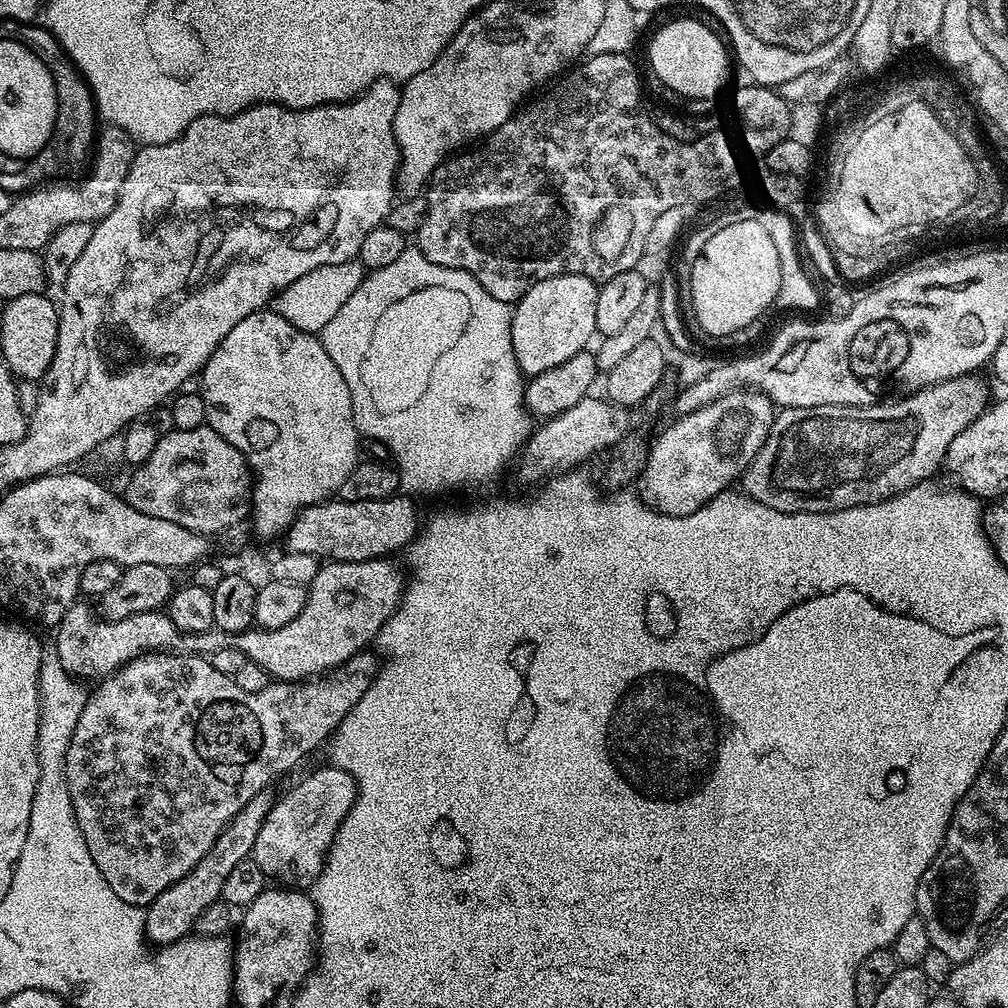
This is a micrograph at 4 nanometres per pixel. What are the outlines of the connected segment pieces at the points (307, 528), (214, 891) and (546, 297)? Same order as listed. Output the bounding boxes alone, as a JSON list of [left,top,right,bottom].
[[286,494,422,562],[144,790,274,946],[510,274,597,377]]

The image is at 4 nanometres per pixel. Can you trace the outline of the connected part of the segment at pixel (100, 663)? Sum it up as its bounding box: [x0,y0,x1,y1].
[54,602,230,682]

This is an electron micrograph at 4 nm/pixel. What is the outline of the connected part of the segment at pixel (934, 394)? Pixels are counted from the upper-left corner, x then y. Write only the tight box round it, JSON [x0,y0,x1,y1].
[742,374,990,512]

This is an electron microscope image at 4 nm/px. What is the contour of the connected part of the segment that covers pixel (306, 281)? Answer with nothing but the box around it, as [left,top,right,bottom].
[270,259,366,334]

